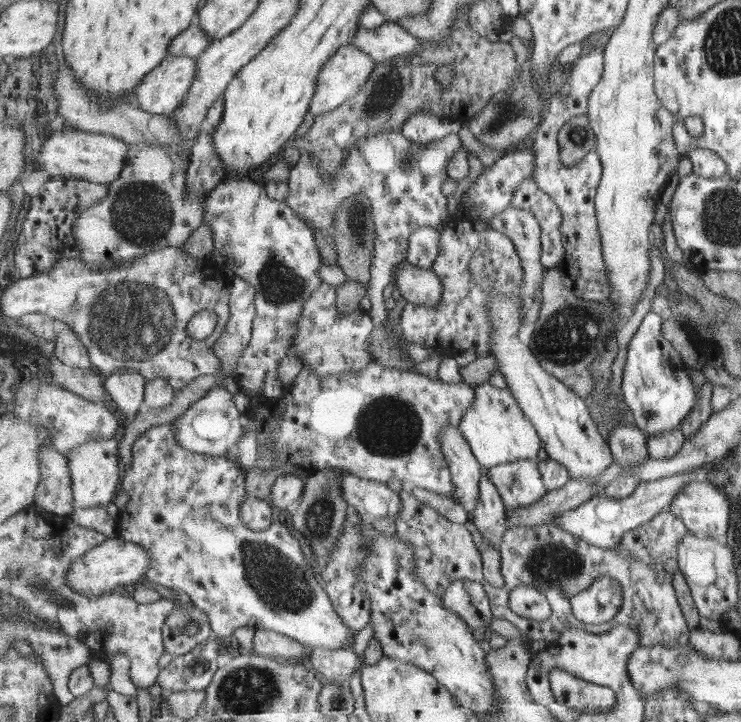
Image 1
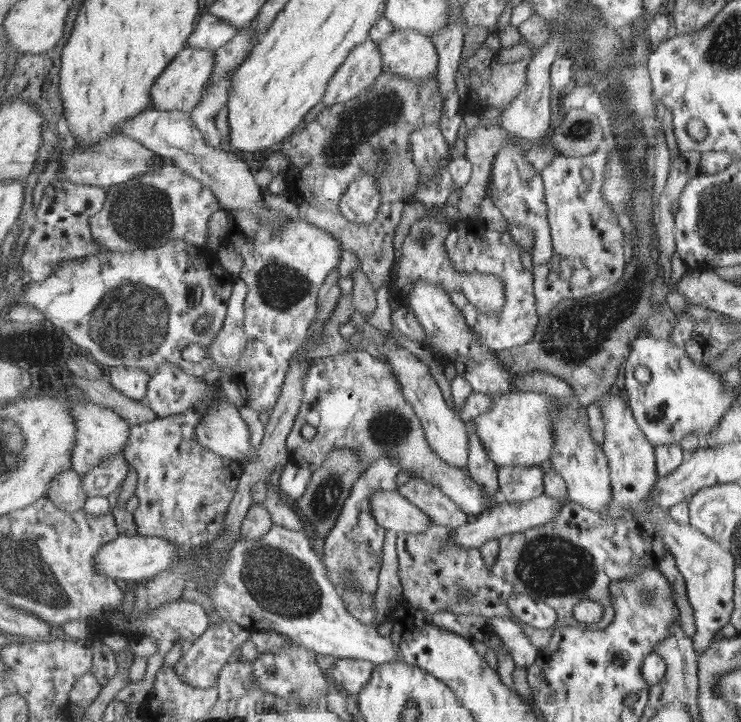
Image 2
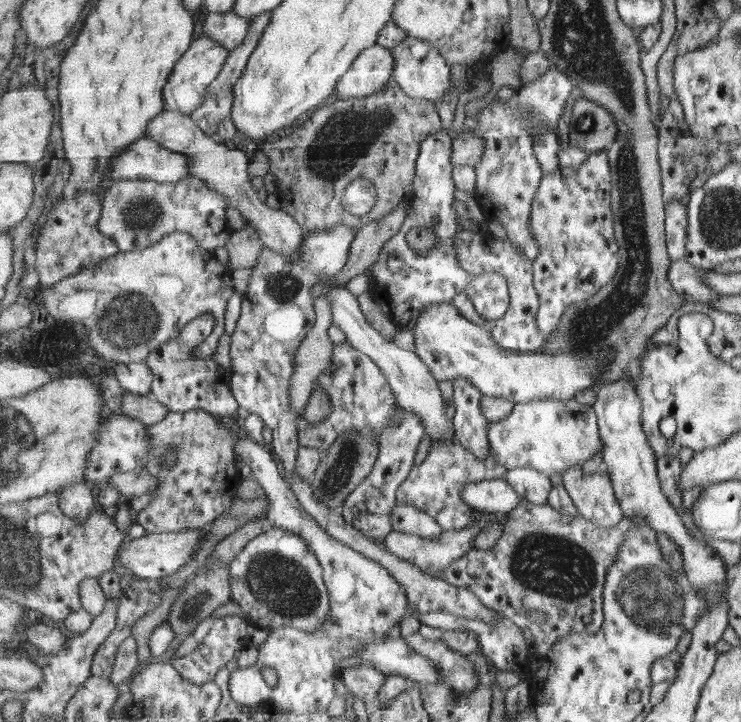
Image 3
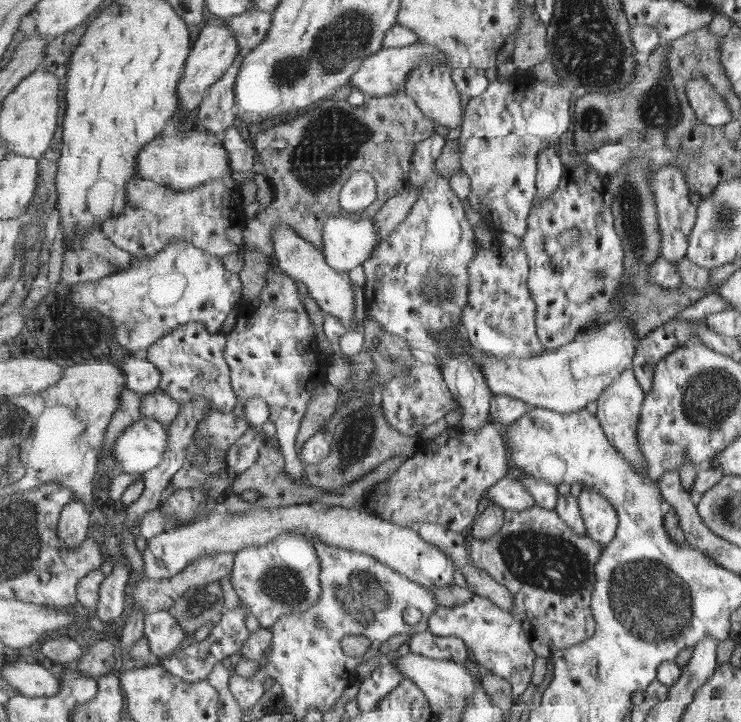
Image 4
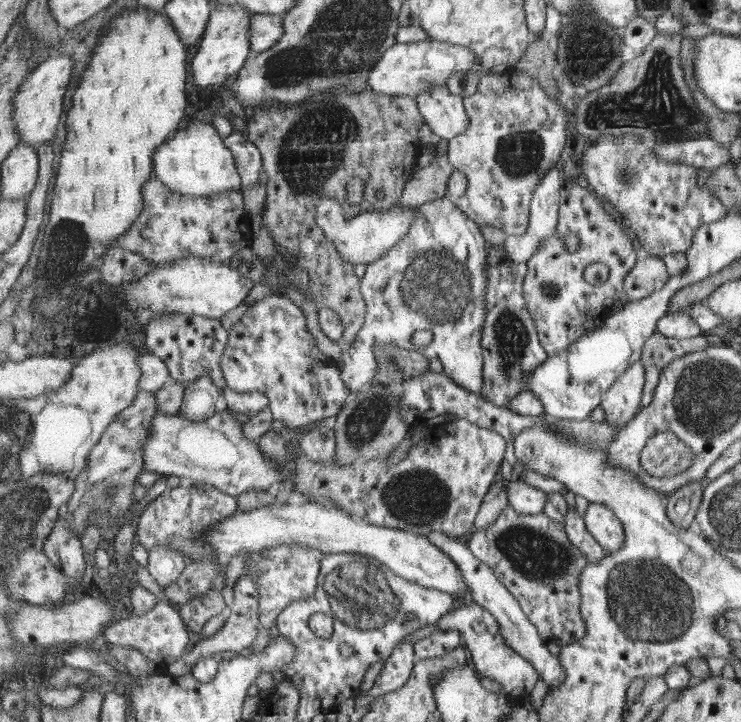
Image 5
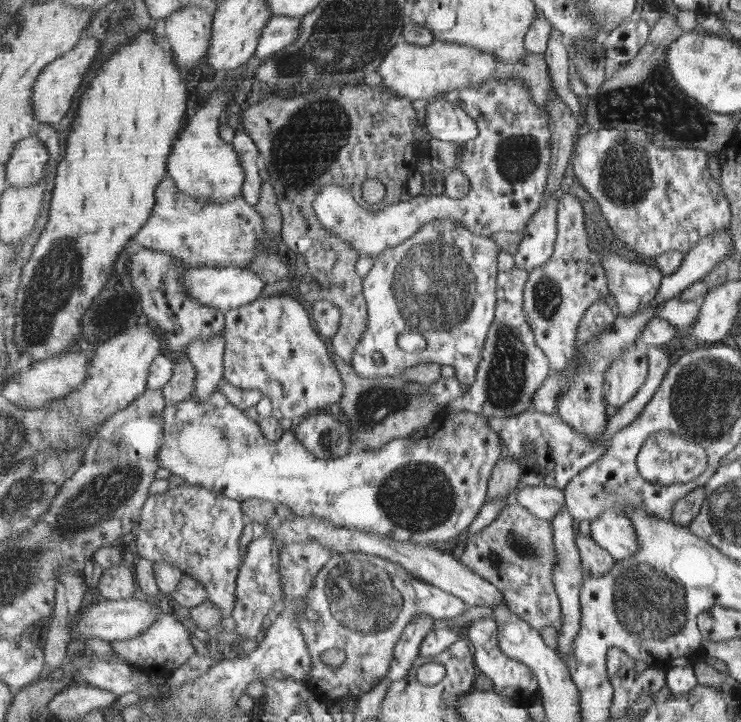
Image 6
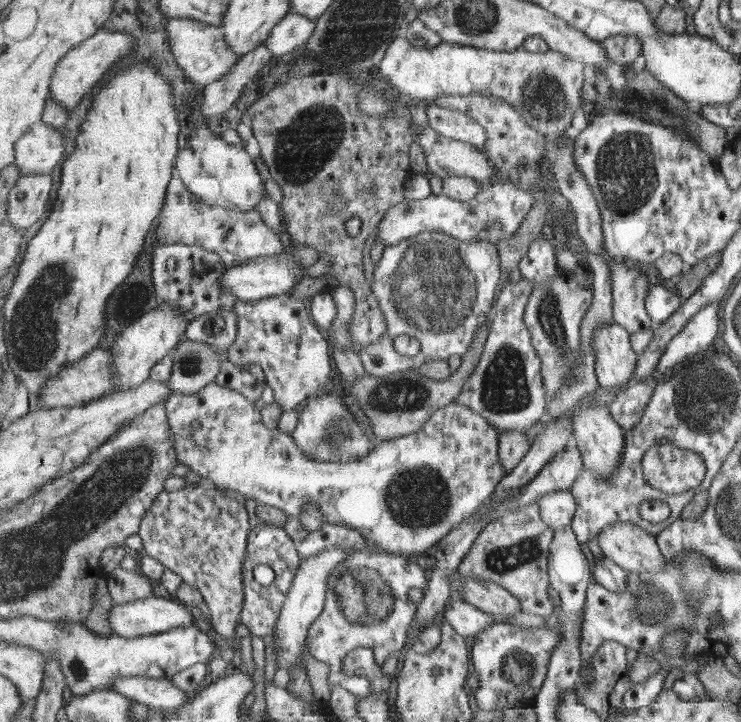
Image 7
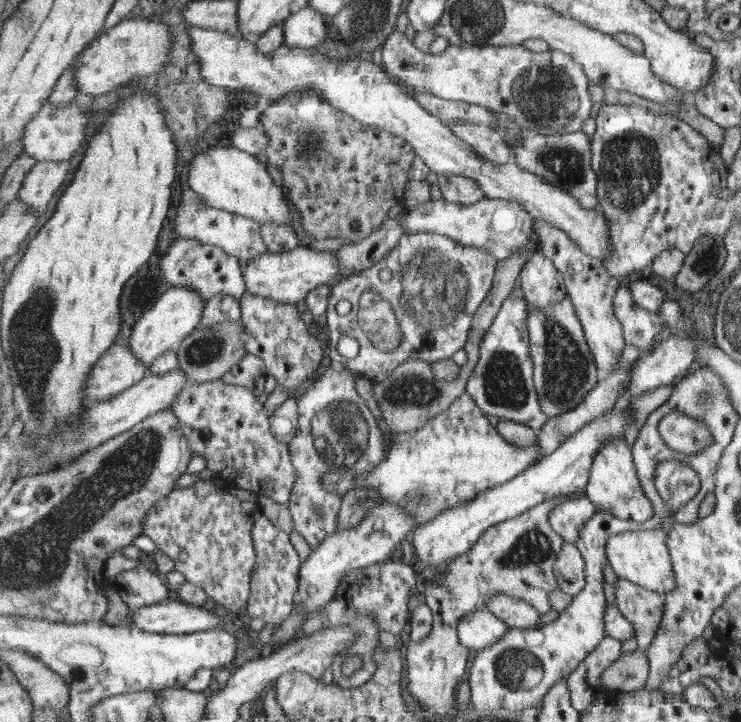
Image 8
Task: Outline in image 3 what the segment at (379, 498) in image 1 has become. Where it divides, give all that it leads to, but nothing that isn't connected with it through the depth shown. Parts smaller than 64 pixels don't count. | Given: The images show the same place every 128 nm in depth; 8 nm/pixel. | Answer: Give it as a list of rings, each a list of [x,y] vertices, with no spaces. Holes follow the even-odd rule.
[[[399,503],[391,511],[391,524],[399,532],[409,532],[428,539],[437,538],[444,528],[431,515],[407,503]]]

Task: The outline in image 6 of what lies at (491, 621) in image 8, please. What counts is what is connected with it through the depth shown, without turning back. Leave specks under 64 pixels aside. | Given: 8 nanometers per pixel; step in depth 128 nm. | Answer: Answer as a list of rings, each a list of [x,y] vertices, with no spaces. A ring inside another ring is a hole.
[[[355,551],[335,552],[316,577],[314,587],[306,595],[306,600],[313,611],[304,612],[305,620],[301,621],[301,633],[313,661],[311,661],[311,671],[309,671],[309,679],[305,685],[311,690],[313,698],[324,701],[324,697],[330,696],[337,703],[345,696],[357,698],[363,696],[386,676],[387,671],[391,669],[391,661],[395,658],[396,644],[402,640],[407,624],[410,624],[416,617],[430,617],[433,620],[457,618],[468,608],[467,605],[465,606],[466,603],[457,596],[444,592],[441,588],[428,584],[426,581],[414,578],[397,562]],[[331,649],[342,649],[346,652],[346,659],[336,668],[331,668],[329,664],[321,660],[323,652]]]

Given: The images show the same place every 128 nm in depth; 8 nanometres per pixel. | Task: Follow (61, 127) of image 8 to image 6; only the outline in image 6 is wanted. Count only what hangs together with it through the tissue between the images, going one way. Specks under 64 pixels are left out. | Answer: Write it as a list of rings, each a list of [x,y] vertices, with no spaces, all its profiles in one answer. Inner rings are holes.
[[[37,134],[21,140],[7,164],[9,188],[27,188],[40,183],[45,177],[50,153],[47,144]]]

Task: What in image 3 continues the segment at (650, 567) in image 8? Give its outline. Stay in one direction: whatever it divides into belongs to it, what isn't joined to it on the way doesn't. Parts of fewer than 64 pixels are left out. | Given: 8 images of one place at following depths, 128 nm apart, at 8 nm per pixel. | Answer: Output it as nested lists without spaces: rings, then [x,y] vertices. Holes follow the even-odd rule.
[[[571,467],[562,476],[579,513],[607,529],[621,522],[624,512],[606,469],[587,474],[581,467]]]

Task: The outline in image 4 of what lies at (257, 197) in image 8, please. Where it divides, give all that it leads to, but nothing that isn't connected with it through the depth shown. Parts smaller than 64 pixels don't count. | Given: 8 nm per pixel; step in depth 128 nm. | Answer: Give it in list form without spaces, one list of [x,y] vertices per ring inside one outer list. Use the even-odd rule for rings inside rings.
[[[179,130],[173,138],[158,137],[141,149],[136,159],[136,176],[153,180],[175,191],[186,191],[215,179],[231,177],[230,154],[221,135]]]

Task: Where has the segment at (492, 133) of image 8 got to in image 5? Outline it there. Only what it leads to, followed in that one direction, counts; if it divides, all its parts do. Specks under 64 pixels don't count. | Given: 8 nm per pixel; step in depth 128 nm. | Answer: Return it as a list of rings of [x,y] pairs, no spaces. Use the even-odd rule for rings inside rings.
[[[435,85],[415,97],[422,118],[433,134],[451,140],[464,134],[470,124],[464,98],[451,93],[448,85]]]

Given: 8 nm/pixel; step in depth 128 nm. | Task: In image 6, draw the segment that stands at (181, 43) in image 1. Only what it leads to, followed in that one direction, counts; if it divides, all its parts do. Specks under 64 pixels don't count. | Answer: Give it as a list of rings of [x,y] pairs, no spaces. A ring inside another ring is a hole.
[[[273,15],[263,29],[255,55],[266,59],[291,46],[291,43],[303,33],[301,29],[303,29],[301,18]]]

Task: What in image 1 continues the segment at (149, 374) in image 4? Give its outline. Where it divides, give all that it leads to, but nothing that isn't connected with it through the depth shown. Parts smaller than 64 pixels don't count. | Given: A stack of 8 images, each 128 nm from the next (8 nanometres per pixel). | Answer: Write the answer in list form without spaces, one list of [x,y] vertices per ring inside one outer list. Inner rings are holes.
[[[120,369],[111,377],[106,377],[105,382],[105,393],[111,394],[110,399],[116,404],[118,412],[123,412],[128,420],[145,411],[144,400],[148,381],[143,374],[131,369]]]

